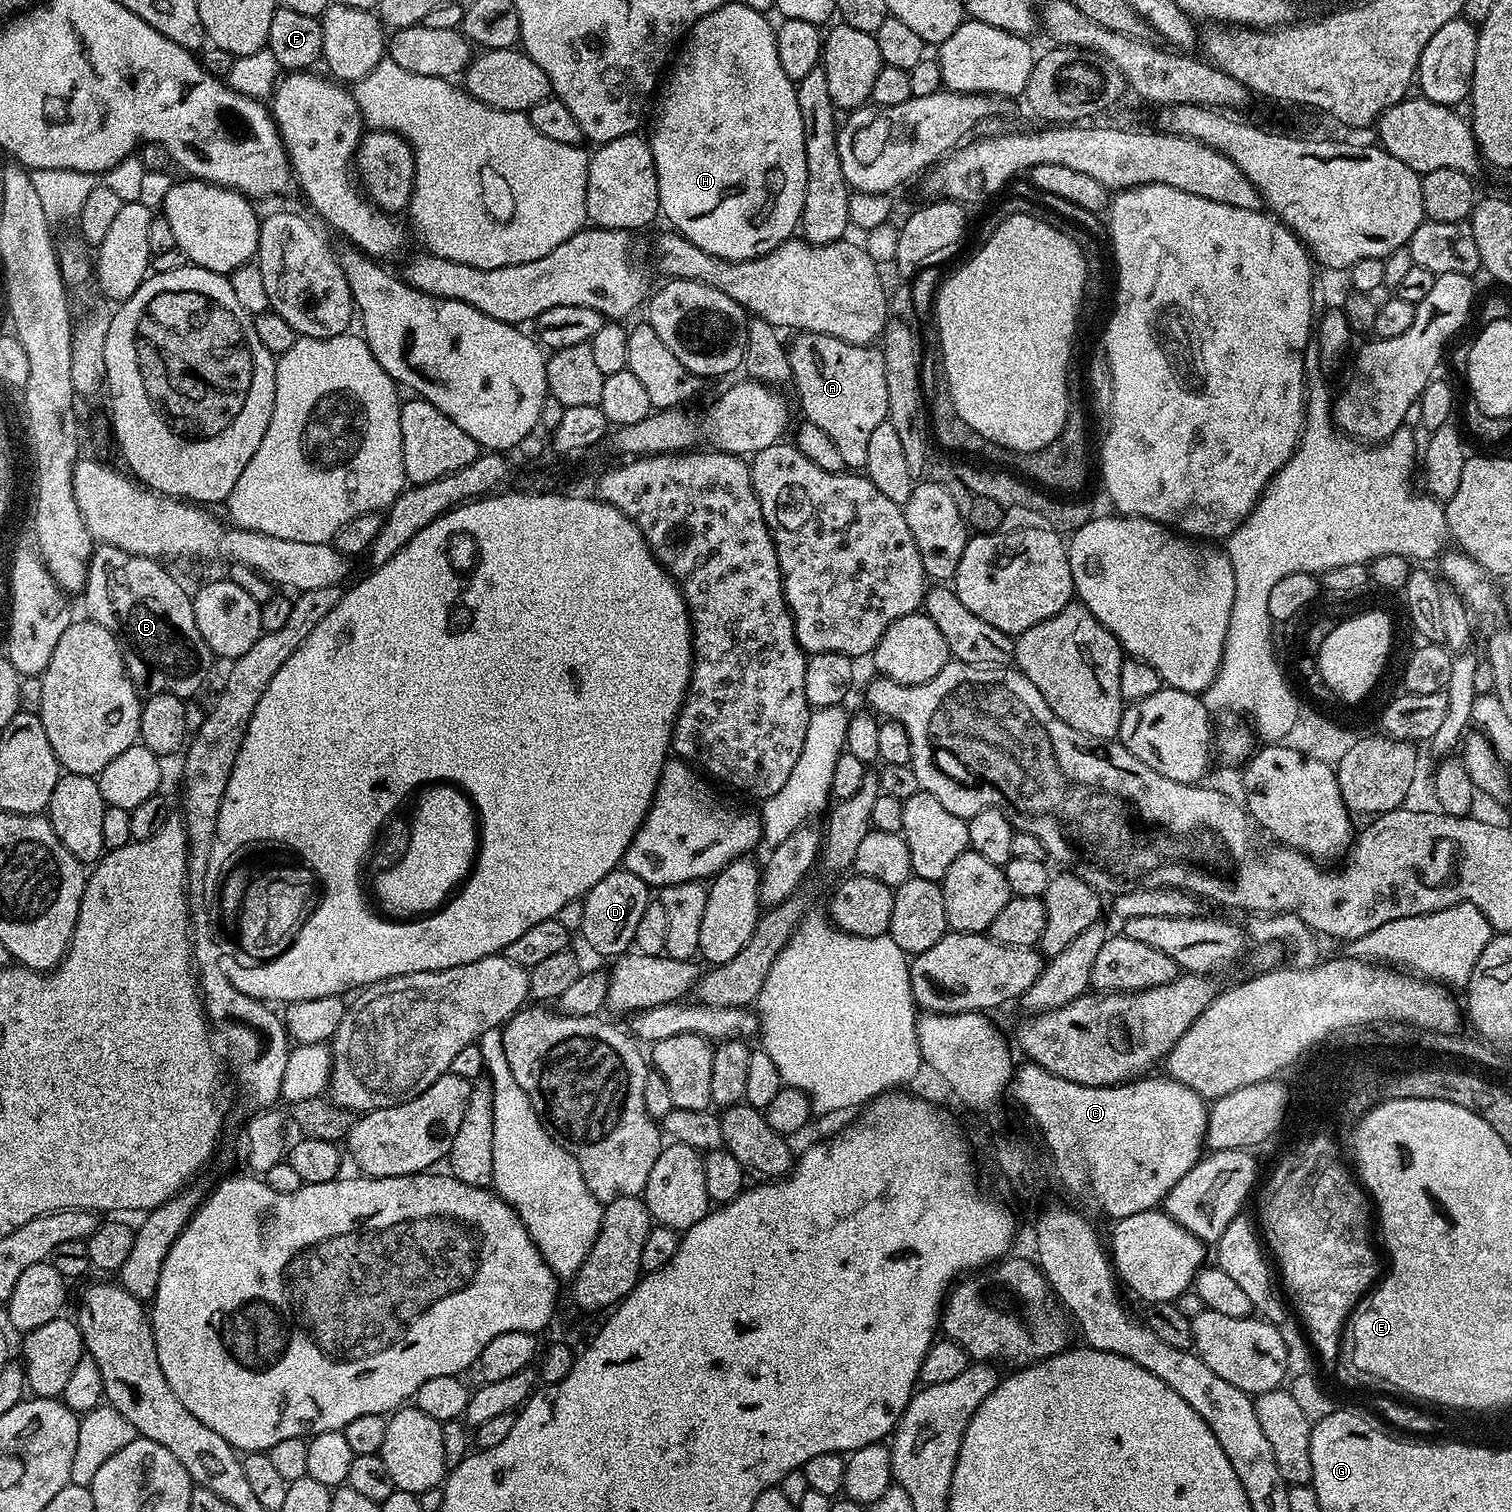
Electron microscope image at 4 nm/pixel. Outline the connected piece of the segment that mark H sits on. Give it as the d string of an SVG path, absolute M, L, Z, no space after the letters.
M726 2L718 10L706 14L688 33L667 73L668 85L664 88L664 97L660 100L660 113L656 116L656 125L652 128L650 143L654 154L654 166L658 174L660 191L660 210L663 219L668 219L673 229L686 237L698 250L717 256L723 260L756 260L766 255L782 242L793 239L800 227L800 215L806 198L806 146L802 130L802 114L798 114L796 84L782 70L782 61L778 59L778 42L776 28L768 21L769 17L758 10L750 10L743 2Z

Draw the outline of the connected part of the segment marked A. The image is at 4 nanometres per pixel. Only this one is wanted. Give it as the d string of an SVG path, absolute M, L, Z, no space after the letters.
M801 332L795 338L797 340L788 348L788 361L792 367L791 383L796 384L796 392L800 395L803 419L820 427L829 438L834 438L834 446L838 446L842 453L845 469L863 470L866 466L866 450L870 446L870 434L874 434L874 429L888 418L883 351L872 344L847 344L817 332Z

